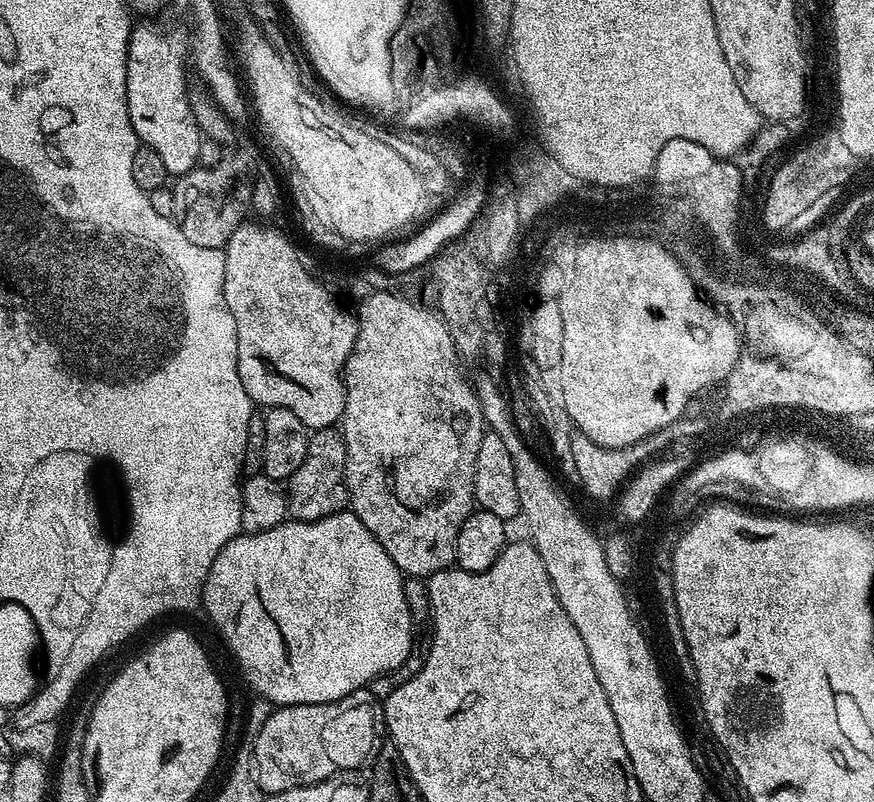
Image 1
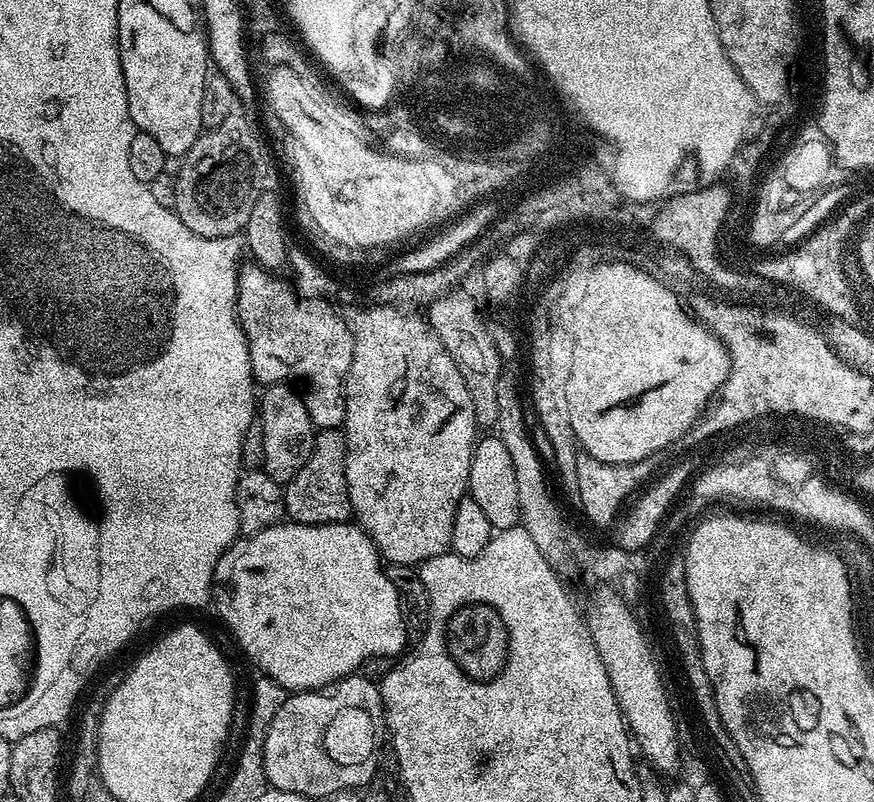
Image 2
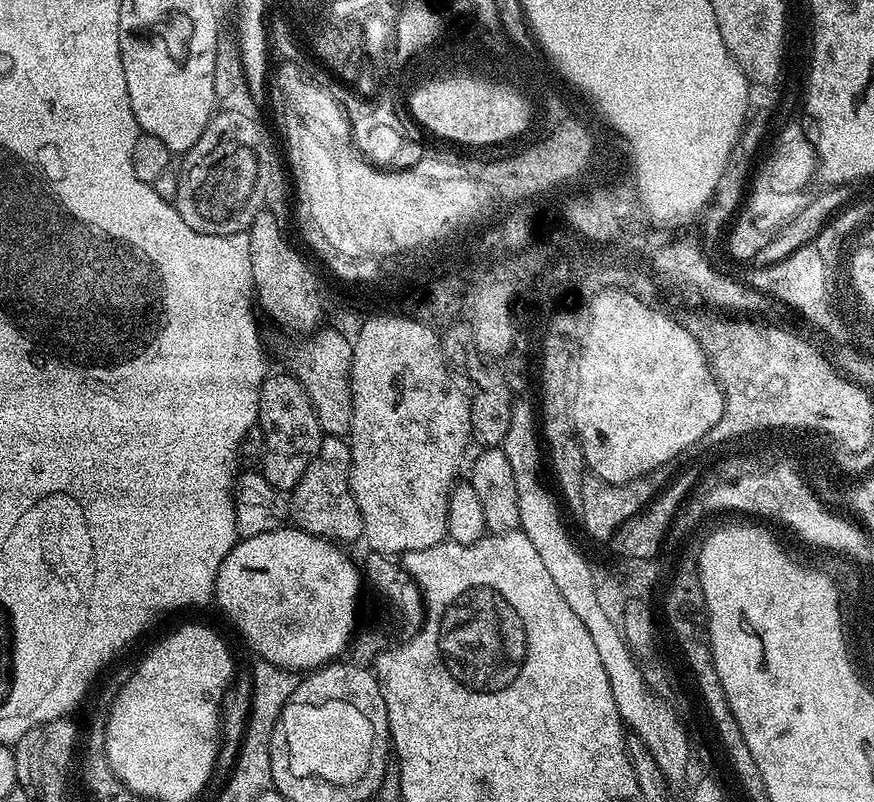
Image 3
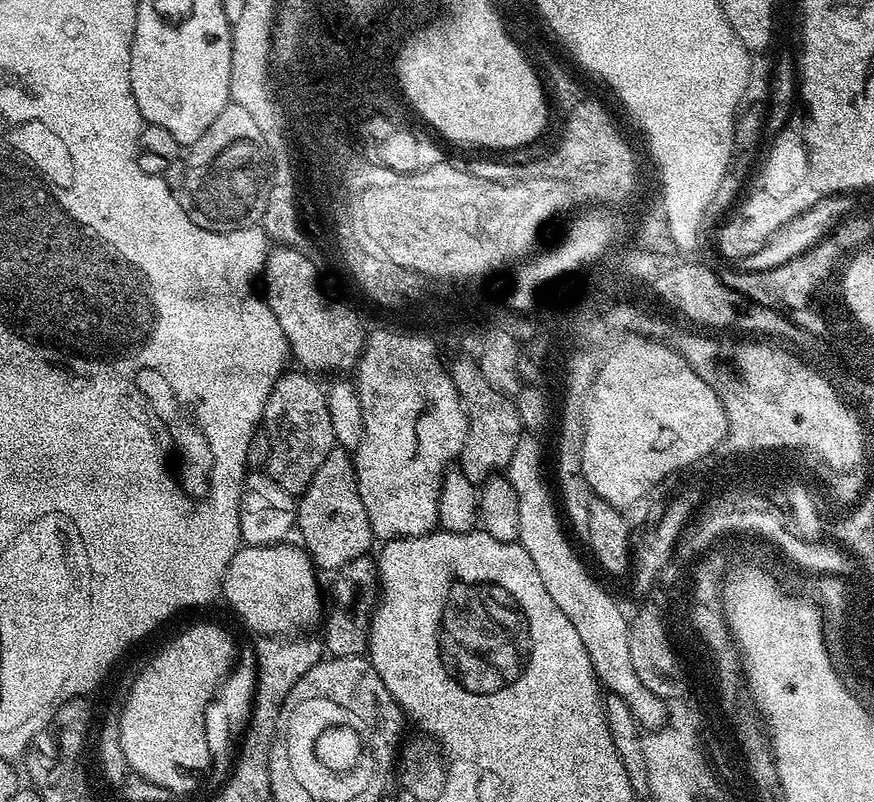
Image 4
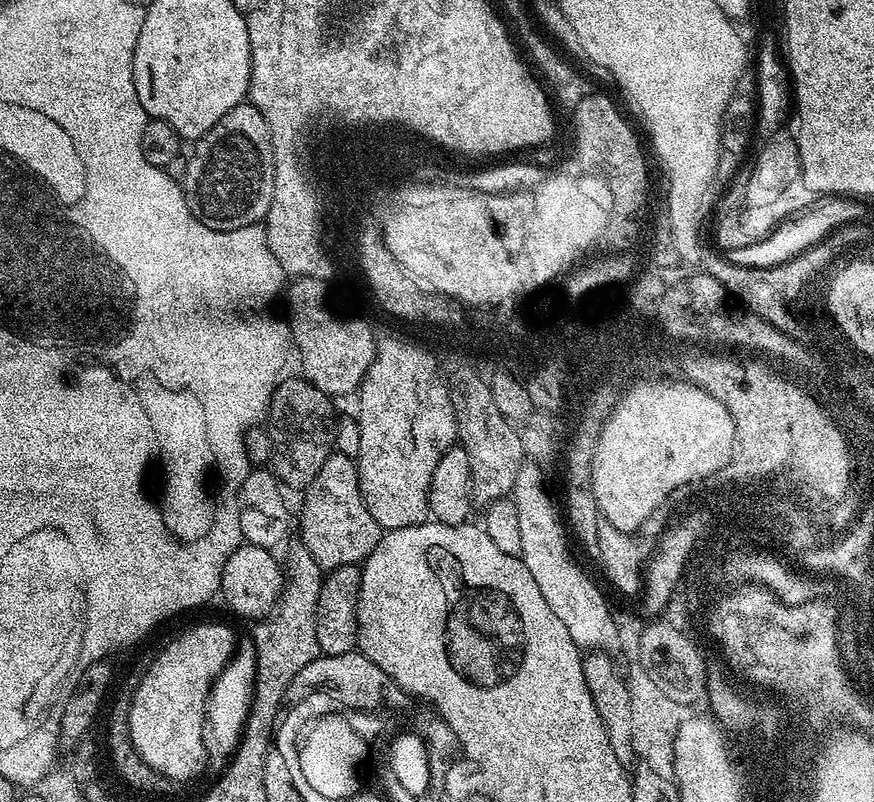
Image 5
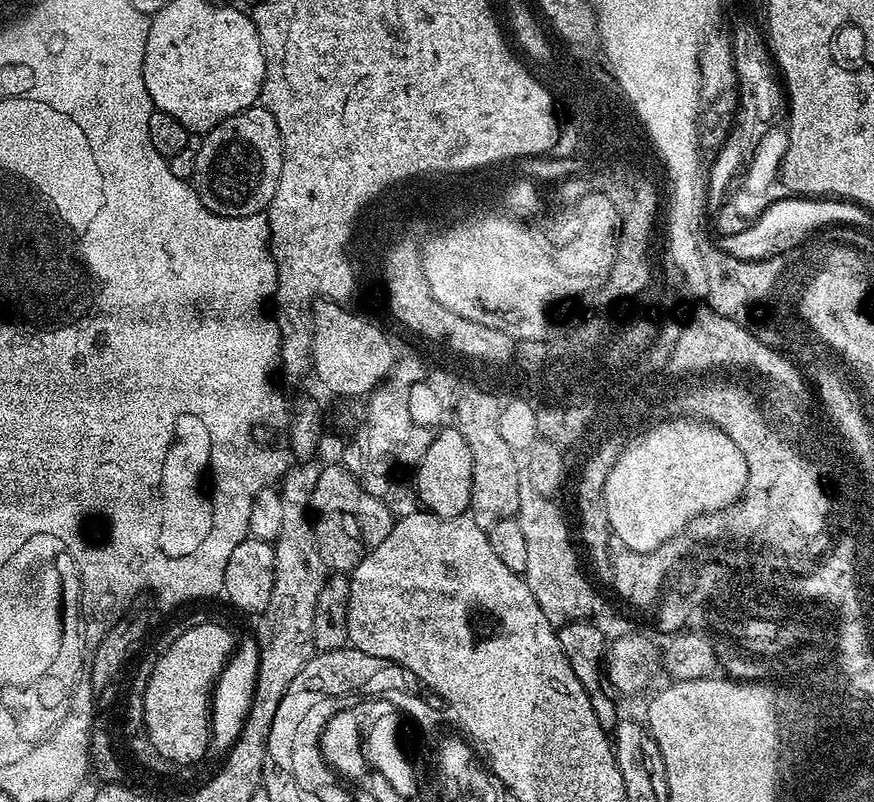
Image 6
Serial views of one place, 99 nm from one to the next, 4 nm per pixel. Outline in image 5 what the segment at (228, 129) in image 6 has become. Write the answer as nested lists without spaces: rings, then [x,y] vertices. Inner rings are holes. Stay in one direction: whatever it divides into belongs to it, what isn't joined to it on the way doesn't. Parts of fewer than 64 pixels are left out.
[[[245,102],[234,106],[210,131],[195,141],[192,157],[184,168],[182,187],[184,197],[198,222],[210,226],[214,230],[238,230],[242,226],[260,224],[267,217],[270,202],[274,198],[274,178],[276,163],[272,153],[272,135],[268,133],[268,123],[262,118],[260,111]]]

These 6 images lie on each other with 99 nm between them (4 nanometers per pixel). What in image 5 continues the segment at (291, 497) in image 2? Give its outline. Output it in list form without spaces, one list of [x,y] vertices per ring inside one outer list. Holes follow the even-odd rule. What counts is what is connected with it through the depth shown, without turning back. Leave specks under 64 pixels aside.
[[[333,451],[332,455],[322,462],[322,470],[314,474],[314,482],[303,489],[304,505],[300,508],[300,536],[302,546],[318,562],[321,569],[331,570],[347,564],[360,564],[368,559],[376,543],[380,541],[382,530],[374,518],[370,518],[370,510],[366,510],[366,502],[360,493],[360,483],[356,473],[356,461],[351,456]]]

